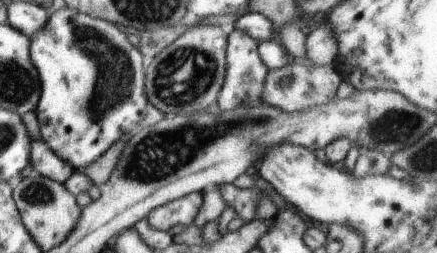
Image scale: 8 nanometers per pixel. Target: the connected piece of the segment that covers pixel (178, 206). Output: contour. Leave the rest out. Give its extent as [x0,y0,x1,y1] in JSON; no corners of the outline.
[146,192,203,233]

